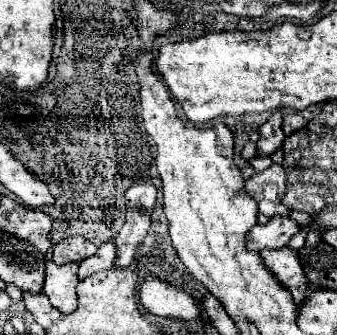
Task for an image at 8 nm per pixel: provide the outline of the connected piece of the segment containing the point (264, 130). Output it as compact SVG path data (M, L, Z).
M275 111L271 119L259 127L259 141L257 141L257 157L267 157L271 155L277 147L281 147L285 135L281 131L281 121L283 113Z

